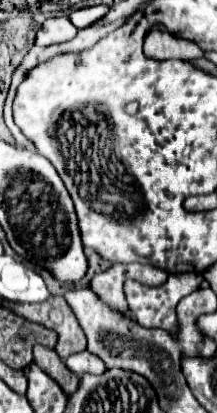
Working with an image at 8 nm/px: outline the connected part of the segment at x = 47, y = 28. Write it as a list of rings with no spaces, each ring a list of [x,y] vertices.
[[[52,17],[38,29],[36,45],[48,47],[48,45],[66,43],[66,41],[72,41],[76,37],[76,33],[78,33],[78,29],[72,25],[72,21],[68,17]]]

